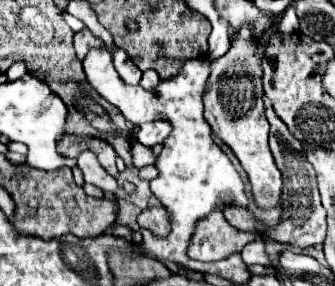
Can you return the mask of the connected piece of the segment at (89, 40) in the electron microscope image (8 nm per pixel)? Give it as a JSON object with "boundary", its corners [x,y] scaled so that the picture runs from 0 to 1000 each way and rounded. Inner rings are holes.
{"boundary":[[[227,115],[221,122],[221,171],[239,206],[251,206],[251,192],[263,185],[269,164],[304,164],[304,143],[293,129],[281,129],[275,115]]]}

